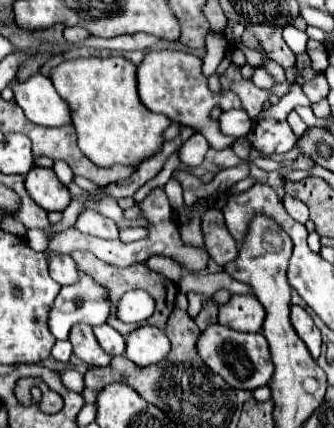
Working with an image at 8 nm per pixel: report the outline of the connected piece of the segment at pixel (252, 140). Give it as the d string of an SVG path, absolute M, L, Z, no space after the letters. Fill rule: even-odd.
M295 83L287 95L283 95L277 105L261 111L253 119L253 129L247 135L247 143L251 149L257 149L263 155L287 153L296 146L297 136L287 122L287 116L299 105L309 105L309 99Z

